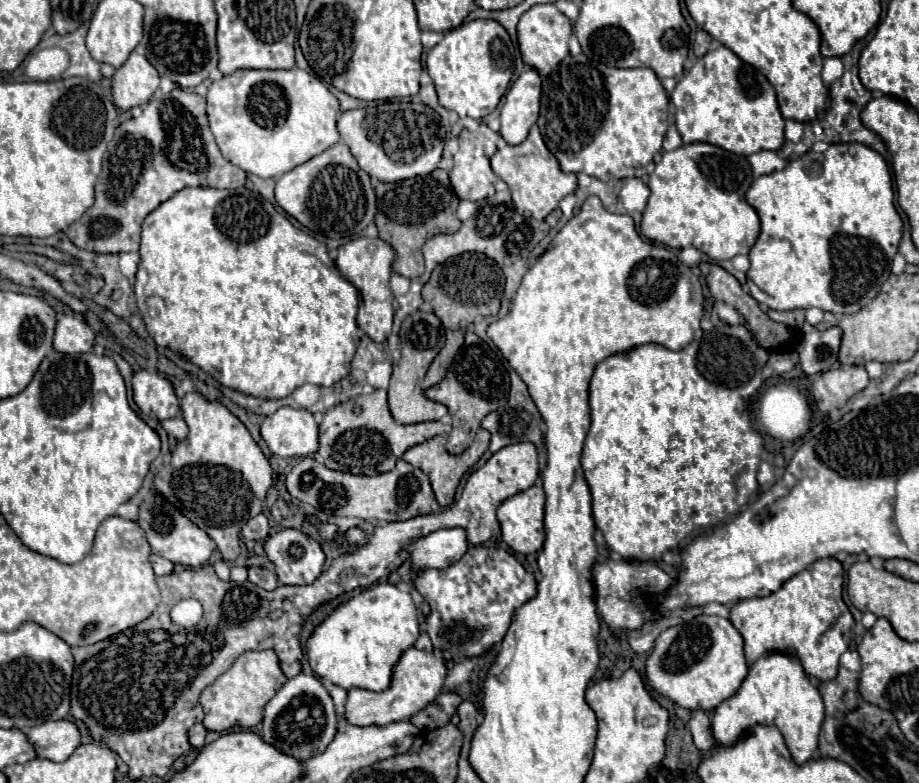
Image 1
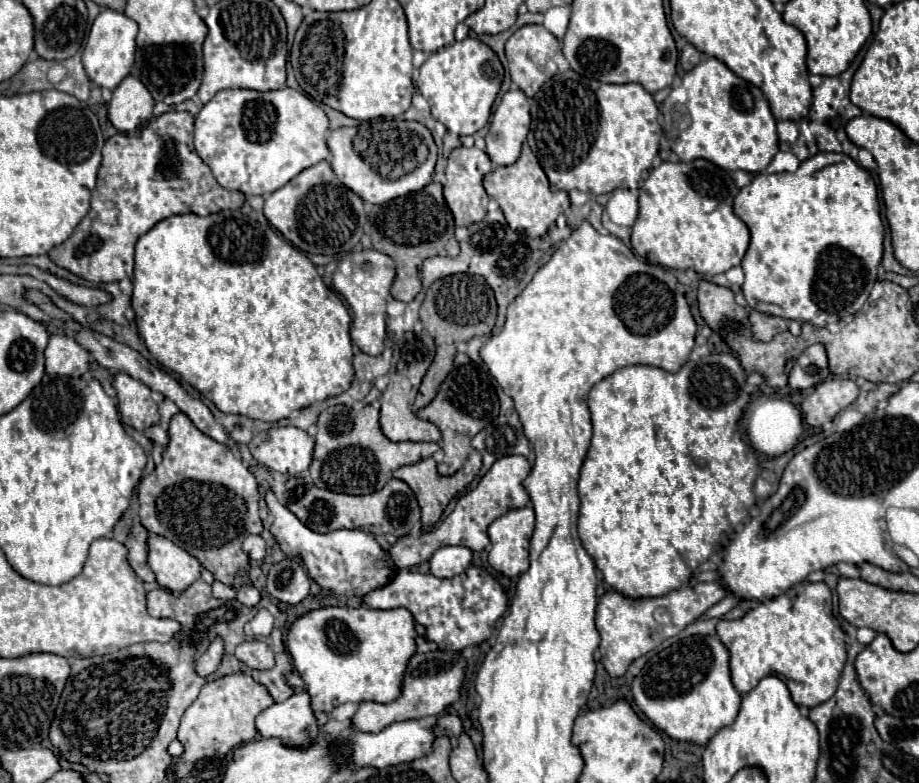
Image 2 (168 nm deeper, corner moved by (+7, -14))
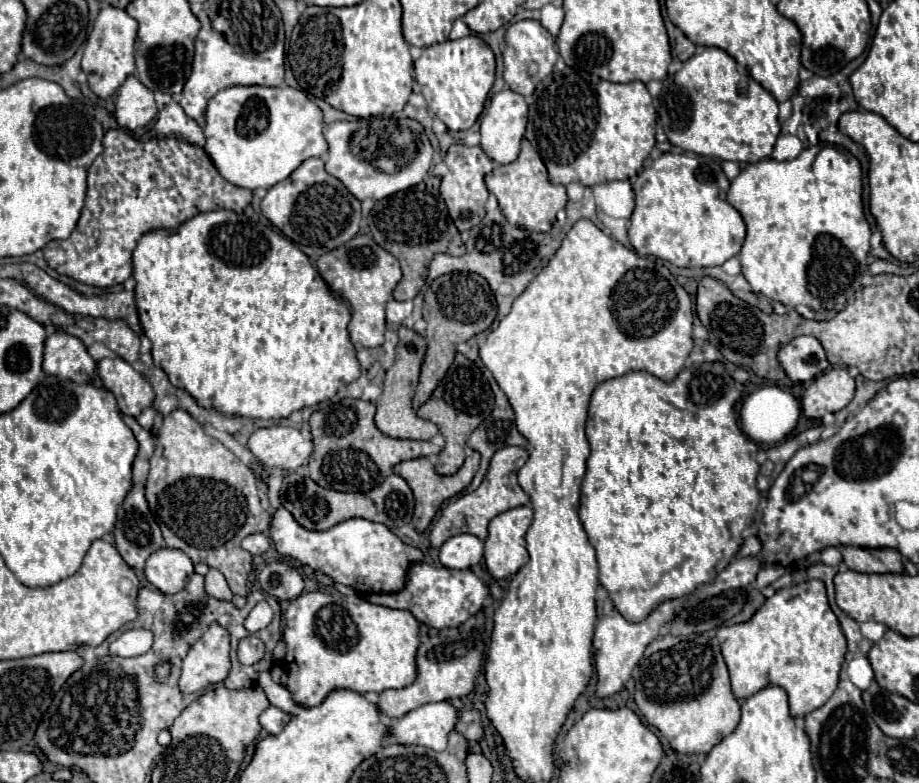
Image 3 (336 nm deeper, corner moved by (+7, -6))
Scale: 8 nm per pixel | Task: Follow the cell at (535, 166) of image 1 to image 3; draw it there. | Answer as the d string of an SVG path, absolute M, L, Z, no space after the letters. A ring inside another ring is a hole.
M523 139L521 141L521 153L519 157L509 165L497 165L487 177L485 177L489 193L493 193L499 201L499 207L507 221L515 227L527 229L527 231L549 231L555 215L559 209L567 205L567 193L563 185L549 183L547 169L535 151L535 147Z

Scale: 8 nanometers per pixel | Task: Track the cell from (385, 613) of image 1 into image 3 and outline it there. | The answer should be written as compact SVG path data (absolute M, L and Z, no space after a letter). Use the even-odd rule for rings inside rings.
M321 591L303 593L293 599L285 611L285 671L289 677L287 689L297 705L319 705L327 693L333 689L351 689L357 693L401 689L415 681L417 663L415 653L419 647L419 621L401 609L389 609L383 605L373 605L369 601L347 603L339 595L329 595Z

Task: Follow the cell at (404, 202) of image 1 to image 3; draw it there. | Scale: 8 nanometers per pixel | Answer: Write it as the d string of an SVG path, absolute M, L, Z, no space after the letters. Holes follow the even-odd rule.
M427 177L415 187L409 187L405 191L399 191L397 195L377 201L373 211L369 213L369 229L373 239L381 247L385 247L385 251L395 255L401 263L403 279L393 291L395 301L409 301L421 291L427 281L427 267L435 253L465 253L465 245L459 237L459 231L449 219L445 201L439 195L439 181L439 177Z

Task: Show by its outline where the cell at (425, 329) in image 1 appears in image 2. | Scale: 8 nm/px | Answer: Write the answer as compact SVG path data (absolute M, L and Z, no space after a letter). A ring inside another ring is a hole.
M421 331L419 335L405 333L393 345L389 385L381 395L381 431L391 441L439 441L441 439L439 429L431 421L419 419L411 411L415 395L419 391L419 385L421 385L421 379L427 373L433 357L435 357L435 343L433 343L433 337L429 333L425 333L425 331Z

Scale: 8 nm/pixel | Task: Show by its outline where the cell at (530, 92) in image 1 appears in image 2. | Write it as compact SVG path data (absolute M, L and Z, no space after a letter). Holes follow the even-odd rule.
M521 89L507 91L493 113L489 125L487 155L497 165L511 165L521 153L521 145L529 133L529 99Z

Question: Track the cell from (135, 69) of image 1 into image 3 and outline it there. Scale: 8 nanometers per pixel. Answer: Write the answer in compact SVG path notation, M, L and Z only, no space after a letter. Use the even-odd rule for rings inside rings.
M131 75L117 91L115 119L123 129L135 131L149 125L157 115L153 91L149 91L135 75Z

